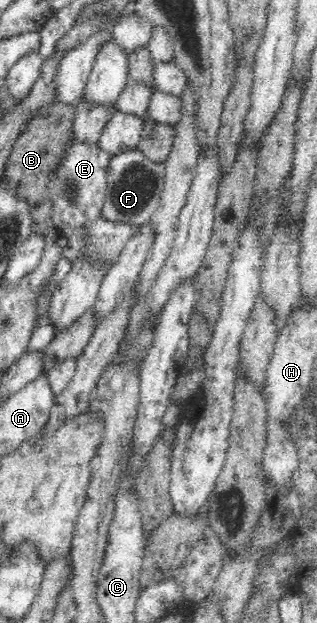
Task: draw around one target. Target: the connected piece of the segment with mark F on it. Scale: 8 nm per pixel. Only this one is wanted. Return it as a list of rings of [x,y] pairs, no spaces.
[[[137,147],[112,154],[107,170],[107,197],[101,215],[109,221],[135,221],[143,226],[149,223],[151,215],[159,207],[164,189],[165,166],[151,161],[151,158]]]

